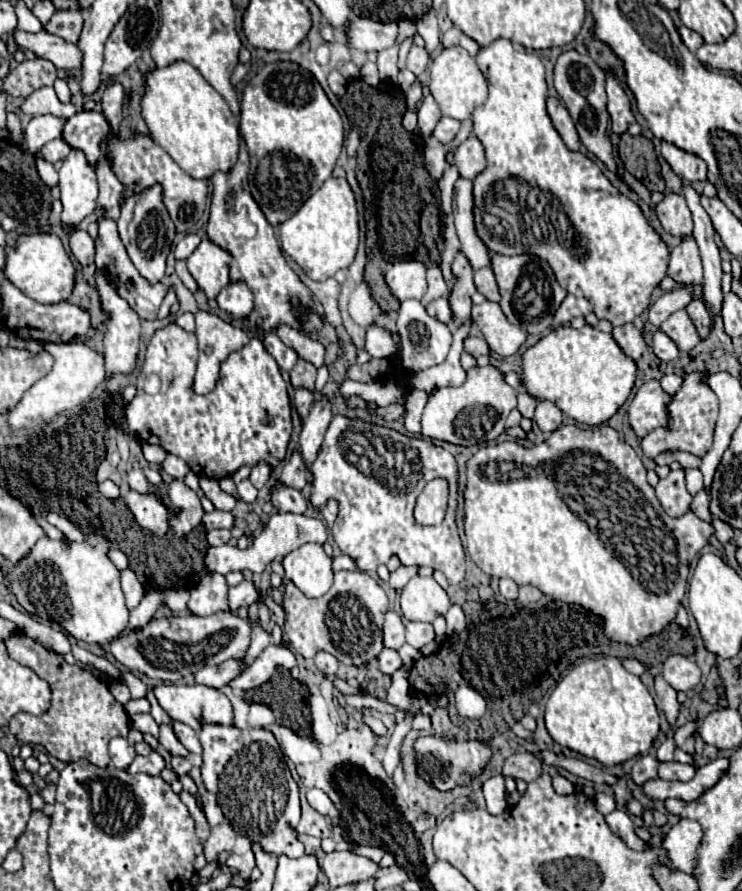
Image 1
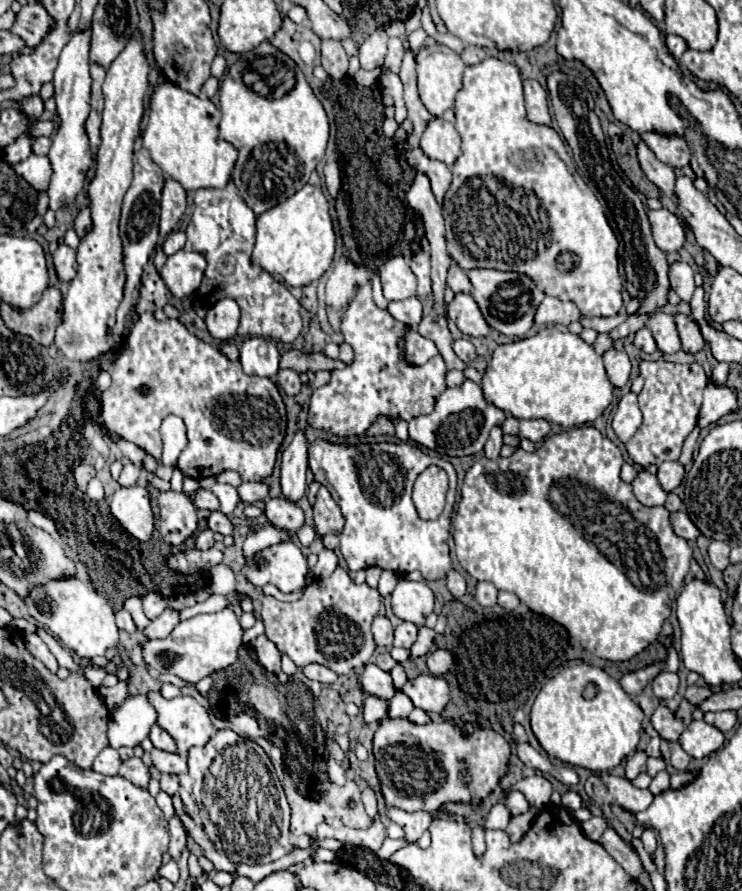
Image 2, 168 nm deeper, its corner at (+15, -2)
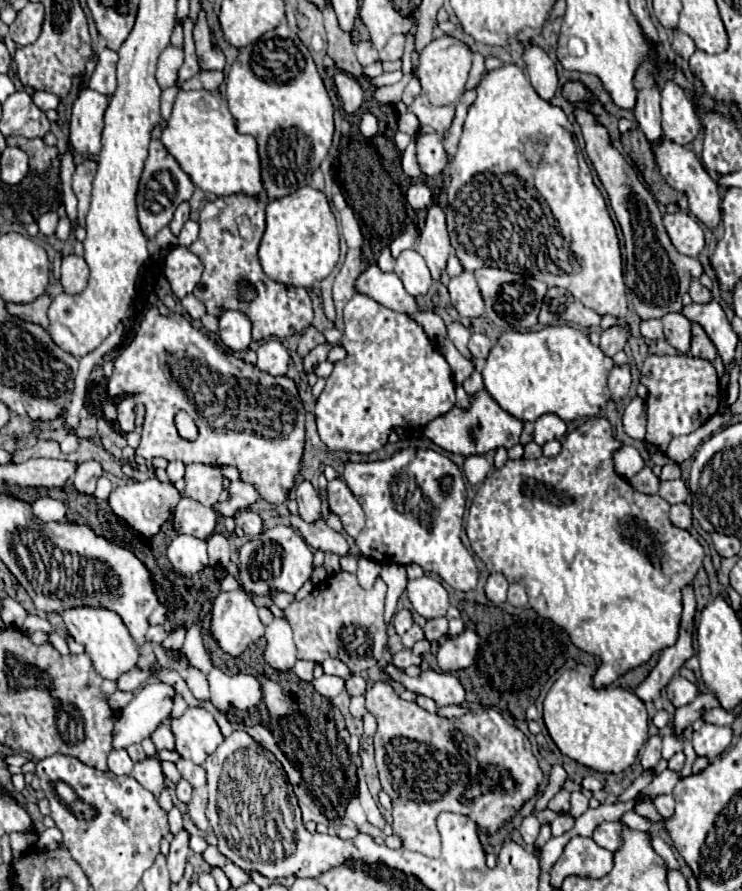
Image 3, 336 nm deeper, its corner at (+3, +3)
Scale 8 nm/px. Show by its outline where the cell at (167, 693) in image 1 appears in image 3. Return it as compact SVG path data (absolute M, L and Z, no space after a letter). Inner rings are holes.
M188 707L180 717L172 719L176 735L176 753L202 765L210 753L224 741L214 715L204 707Z

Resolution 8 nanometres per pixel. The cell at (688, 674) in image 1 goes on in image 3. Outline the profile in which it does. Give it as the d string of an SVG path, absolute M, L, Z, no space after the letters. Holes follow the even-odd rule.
M676 675L676 677L668 683L666 691L668 691L668 699L672 701L672 705L674 705L674 707L688 705L688 703L692 703L692 701L696 699L696 695L698 695L696 685L694 685L694 683L690 683L688 679L680 677L680 675Z

